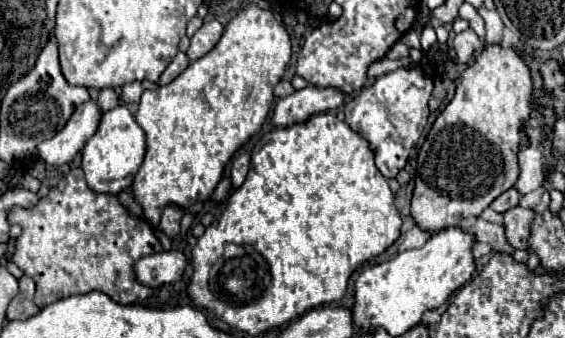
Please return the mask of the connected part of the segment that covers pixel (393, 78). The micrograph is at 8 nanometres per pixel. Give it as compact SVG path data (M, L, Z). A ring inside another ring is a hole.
M421 67L395 69L377 77L377 81L365 87L357 97L353 97L343 113L345 123L367 139L375 153L375 165L385 177L395 177L407 163L407 157L421 137L429 117L429 95L433 91L433 79L423 73Z

